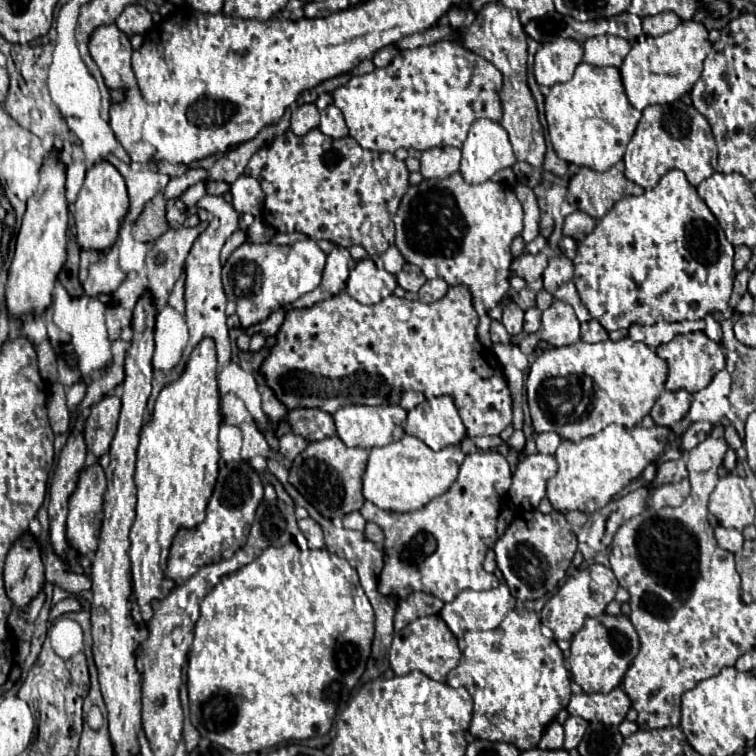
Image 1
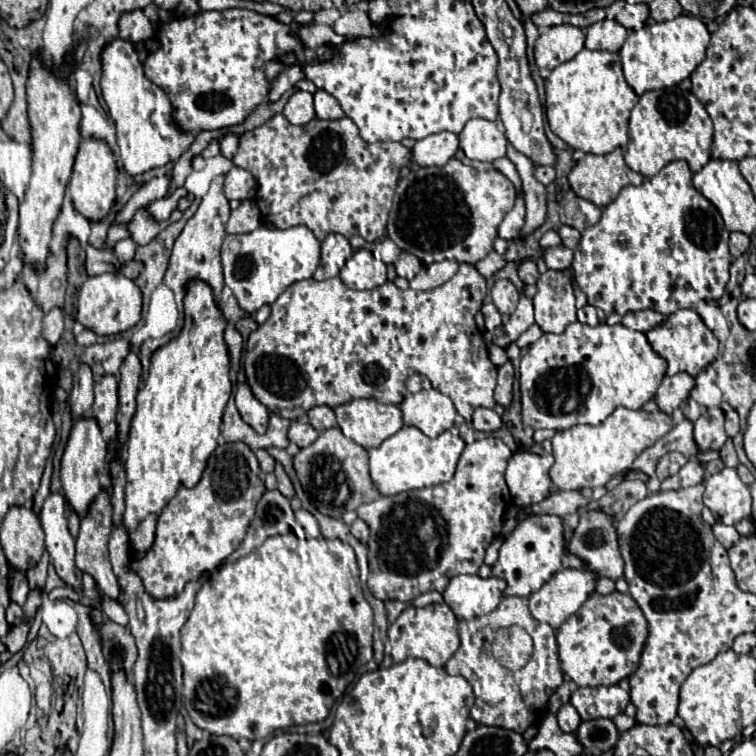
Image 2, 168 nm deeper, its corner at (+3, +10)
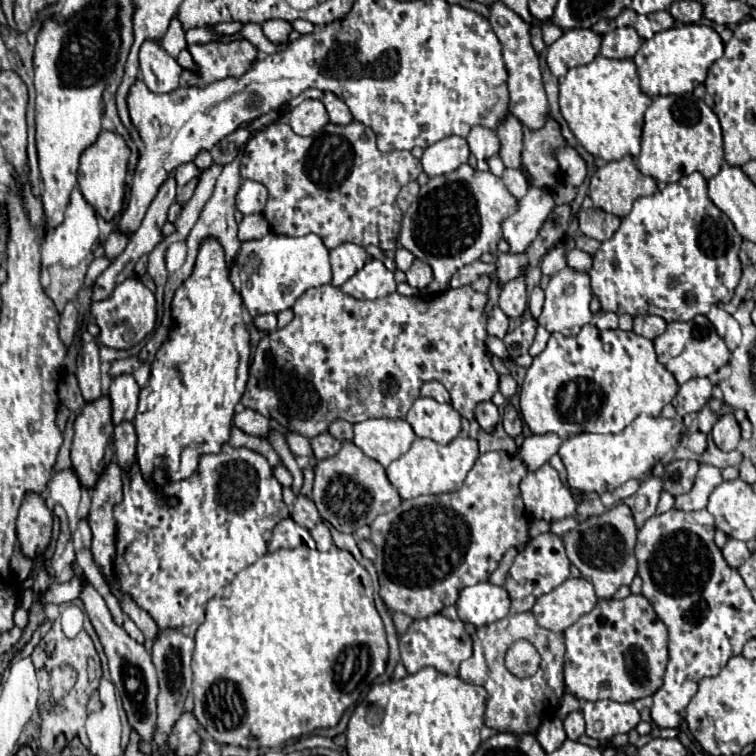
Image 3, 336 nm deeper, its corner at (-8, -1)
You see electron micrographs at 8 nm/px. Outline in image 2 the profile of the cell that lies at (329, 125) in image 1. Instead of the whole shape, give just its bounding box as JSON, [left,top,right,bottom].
[315,90,345,120]

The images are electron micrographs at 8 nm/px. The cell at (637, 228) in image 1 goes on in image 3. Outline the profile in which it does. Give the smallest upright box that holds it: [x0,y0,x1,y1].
[588,173,742,323]

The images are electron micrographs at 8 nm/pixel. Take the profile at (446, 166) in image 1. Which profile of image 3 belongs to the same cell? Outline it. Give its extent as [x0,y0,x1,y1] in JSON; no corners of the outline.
[422,135,470,177]

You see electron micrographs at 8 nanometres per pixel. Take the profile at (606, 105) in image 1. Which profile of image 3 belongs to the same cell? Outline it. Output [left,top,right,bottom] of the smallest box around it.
[560,55,652,161]

